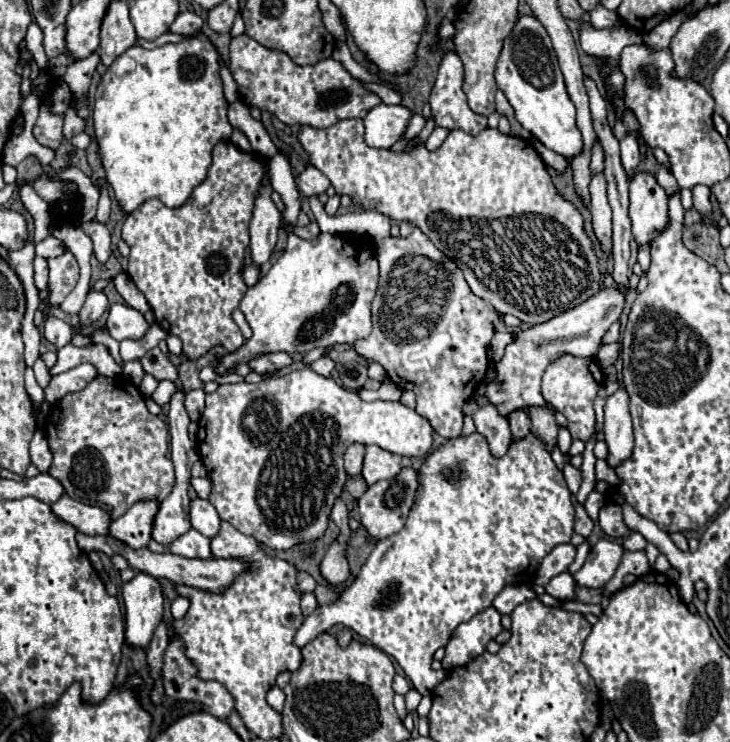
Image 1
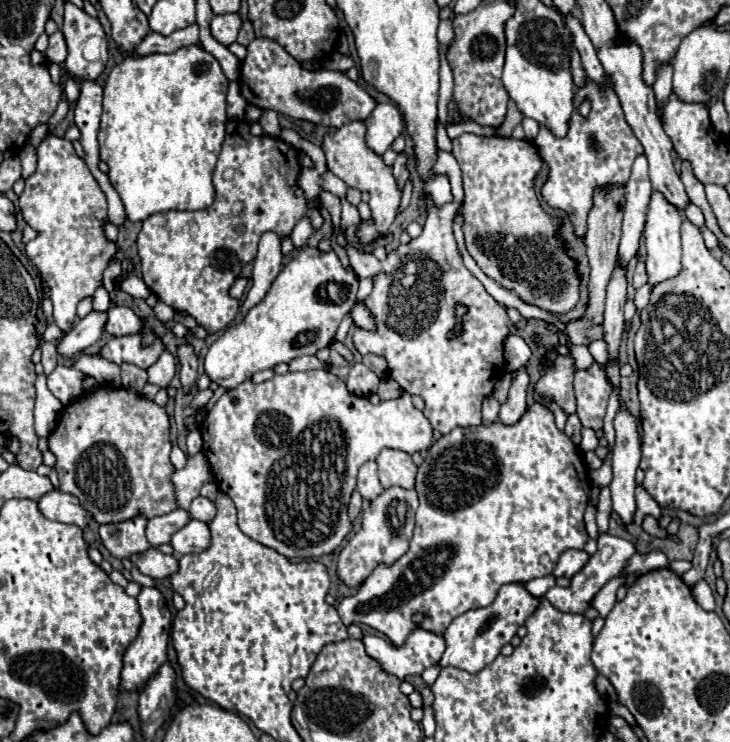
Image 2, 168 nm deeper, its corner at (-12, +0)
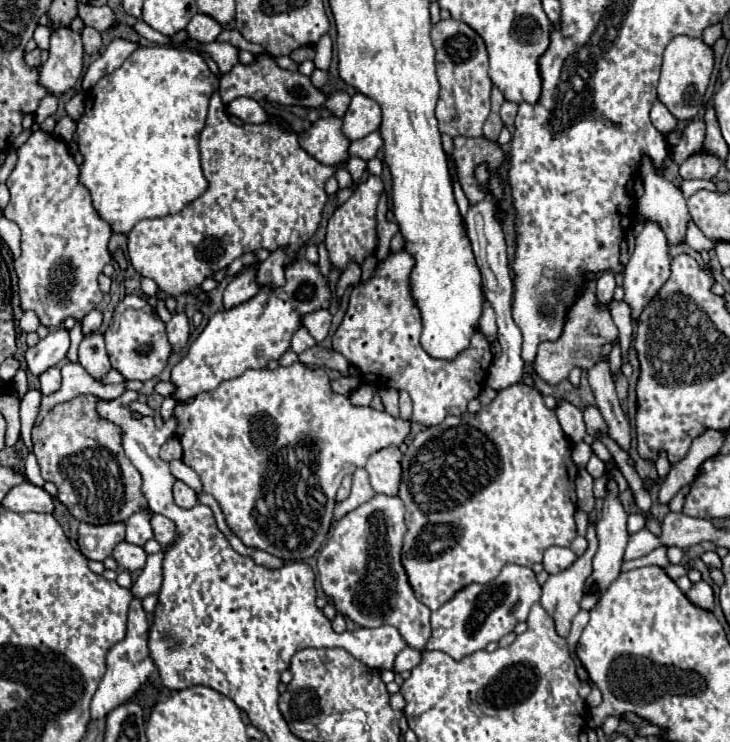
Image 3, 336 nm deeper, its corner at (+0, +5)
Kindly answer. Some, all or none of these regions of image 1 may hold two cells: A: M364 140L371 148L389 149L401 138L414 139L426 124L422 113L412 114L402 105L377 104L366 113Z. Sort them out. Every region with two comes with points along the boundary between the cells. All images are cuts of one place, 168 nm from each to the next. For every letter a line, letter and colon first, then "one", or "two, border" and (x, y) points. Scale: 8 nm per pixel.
A: two, border (413, 115), (407, 121), (407, 126), (401, 134), (402, 137)

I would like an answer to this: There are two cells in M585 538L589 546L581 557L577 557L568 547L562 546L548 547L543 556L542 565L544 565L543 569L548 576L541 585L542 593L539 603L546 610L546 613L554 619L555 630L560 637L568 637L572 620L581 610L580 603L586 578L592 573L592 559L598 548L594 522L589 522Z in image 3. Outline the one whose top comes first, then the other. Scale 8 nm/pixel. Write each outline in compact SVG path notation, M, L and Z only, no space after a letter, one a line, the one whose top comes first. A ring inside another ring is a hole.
M589 522L585 538L589 546L584 555L577 557L573 565L561 571L561 573L549 574L547 578L545 578L543 585L541 585L542 593L539 603L542 605L542 608L546 610L546 613L554 619L555 630L560 637L568 637L572 620L574 620L576 614L579 614L581 610L580 603L586 578L592 573L592 559L598 548L594 522Z
M552 546L548 547L543 556L542 565L546 574L561 573L573 565L577 556L568 547Z

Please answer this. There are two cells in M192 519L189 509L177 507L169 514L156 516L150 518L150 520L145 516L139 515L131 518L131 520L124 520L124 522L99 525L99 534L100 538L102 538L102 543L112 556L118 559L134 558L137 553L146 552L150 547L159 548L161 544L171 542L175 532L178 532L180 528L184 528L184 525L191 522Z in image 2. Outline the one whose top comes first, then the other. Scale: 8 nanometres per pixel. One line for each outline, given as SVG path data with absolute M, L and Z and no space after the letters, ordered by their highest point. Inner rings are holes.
M179 507L169 514L150 518L146 527L148 543L154 548L159 548L161 544L168 544L175 532L184 528L184 525L191 522L192 519L189 509Z
M139 515L124 522L99 525L99 534L112 556L134 558L137 553L146 552L151 547L146 537L147 526L148 518Z

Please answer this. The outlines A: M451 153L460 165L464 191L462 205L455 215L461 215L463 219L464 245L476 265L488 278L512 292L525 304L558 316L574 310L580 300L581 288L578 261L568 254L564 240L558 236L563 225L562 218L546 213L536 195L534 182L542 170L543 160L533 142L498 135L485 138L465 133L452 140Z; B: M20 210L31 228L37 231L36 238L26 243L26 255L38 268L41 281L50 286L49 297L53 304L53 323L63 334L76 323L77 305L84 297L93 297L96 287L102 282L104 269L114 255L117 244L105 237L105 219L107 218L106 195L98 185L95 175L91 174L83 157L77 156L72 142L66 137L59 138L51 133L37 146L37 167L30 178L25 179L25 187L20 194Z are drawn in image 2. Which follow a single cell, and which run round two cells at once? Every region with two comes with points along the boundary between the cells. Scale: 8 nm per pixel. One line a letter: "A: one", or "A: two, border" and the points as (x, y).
A: one
B: one

